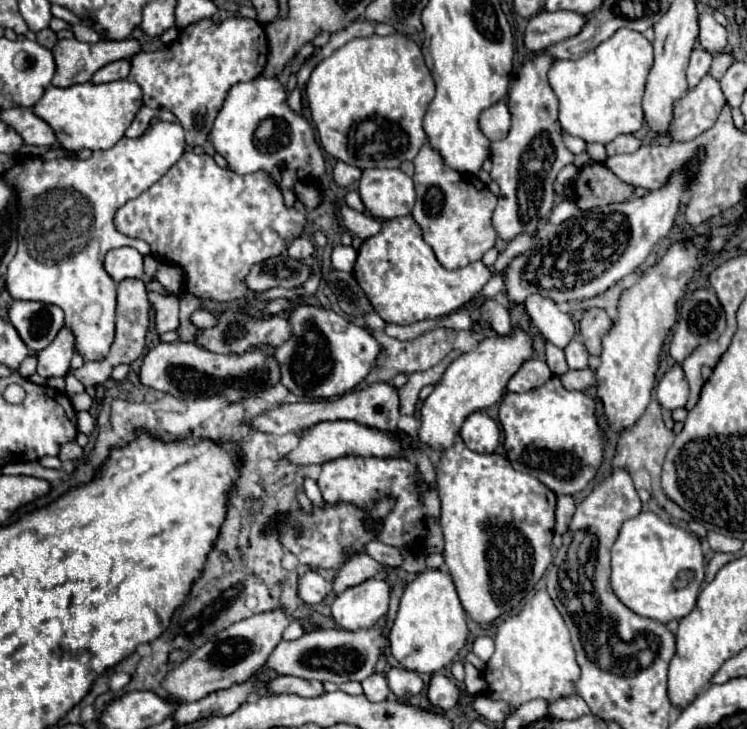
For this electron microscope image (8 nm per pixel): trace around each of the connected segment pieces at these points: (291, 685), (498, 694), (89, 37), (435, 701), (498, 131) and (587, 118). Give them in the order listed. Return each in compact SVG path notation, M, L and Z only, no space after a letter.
M302 677L270 679L268 689L272 693L296 693L300 697L318 697L324 693L324 685L320 681L308 681Z
M544 589L536 591L518 615L512 615L498 625L494 643L496 651L484 671L488 697L504 699L512 707L520 707L536 697L552 703L560 697L574 695L574 681L580 675L580 667L574 657L570 631Z
M81 24L72 25L71 29L75 37L82 42L97 43L102 39L102 37L100 37L100 35L98 35L98 33L96 33L96 31L94 31L92 28Z
M432 675L430 685L428 685L428 699L436 709L448 711L460 701L460 691L444 675Z
M500 101L500 103L482 111L480 129L490 141L504 139L508 135L508 131L510 131L510 113L508 113L508 107L506 107L504 101Z
M618 29L610 39L580 59L554 61L548 71L552 91L560 101L560 125L586 143L610 143L618 135L636 133L644 125L642 95L652 67L652 43L638 31Z

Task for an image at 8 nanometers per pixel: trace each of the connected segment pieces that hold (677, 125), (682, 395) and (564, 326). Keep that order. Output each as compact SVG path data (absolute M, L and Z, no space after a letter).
M706 75L694 89L690 89L678 103L674 103L674 115L670 127L662 135L654 135L650 145L670 145L670 143L686 143L696 139L700 133L710 129L726 99L722 95L720 83Z
M680 365L672 367L658 383L658 401L664 409L678 409L678 407L684 407L686 401L688 401L688 383L686 383L686 377L684 377L684 371Z
M532 295L526 299L526 311L548 343L564 349L572 341L576 327L572 319L558 309L554 301L540 295Z

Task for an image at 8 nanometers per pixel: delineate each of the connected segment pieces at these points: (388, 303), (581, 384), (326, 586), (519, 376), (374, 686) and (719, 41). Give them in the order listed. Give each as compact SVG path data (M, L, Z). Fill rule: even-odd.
M406 215L384 221L384 229L362 243L354 265L354 277L386 323L410 325L456 311L488 283L492 271L482 261L470 263L458 271L444 269L432 247L422 239L422 231L416 221Z
M582 369L582 371L566 371L564 375L560 375L560 381L566 389L576 389L576 391L584 391L588 387L592 387L594 381L594 371L592 369Z
M306 571L304 575L298 577L298 597L308 603L320 603L330 591L330 583L316 571Z
M528 359L528 361L522 363L522 367L508 381L508 391L526 393L526 391L530 391L534 387L544 385L550 377L552 377L552 371L548 369L548 365L544 361Z
M374 673L368 679L364 679L362 687L364 687L364 695L370 701L384 701L388 697L388 693L390 693L390 687L388 687L382 673Z
M702 13L698 23L700 23L698 35L700 45L710 53L722 53L726 47L726 29L720 23L716 23L716 19L710 13Z

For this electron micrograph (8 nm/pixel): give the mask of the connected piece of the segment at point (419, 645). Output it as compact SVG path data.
M434 569L420 573L406 585L396 621L388 633L390 653L408 671L436 673L450 665L468 637L464 609L460 605L450 573Z

